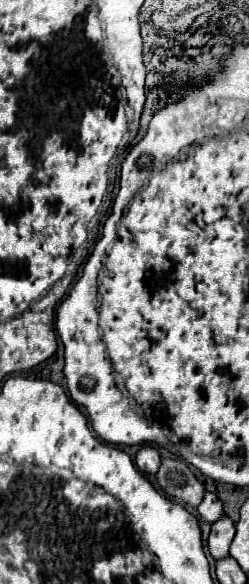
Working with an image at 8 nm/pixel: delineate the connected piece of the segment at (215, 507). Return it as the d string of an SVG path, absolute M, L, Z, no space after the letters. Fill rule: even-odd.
M207 491L203 501L201 501L201 505L197 507L197 511L207 523L215 523L223 515L223 503L213 493Z

